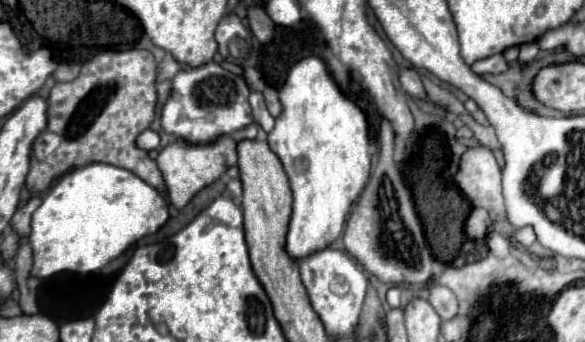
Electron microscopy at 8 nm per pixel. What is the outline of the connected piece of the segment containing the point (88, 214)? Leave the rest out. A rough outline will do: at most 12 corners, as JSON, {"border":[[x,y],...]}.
{"border":[[86,164],[36,208],[30,274],[94,272],[160,230],[130,170]]}

